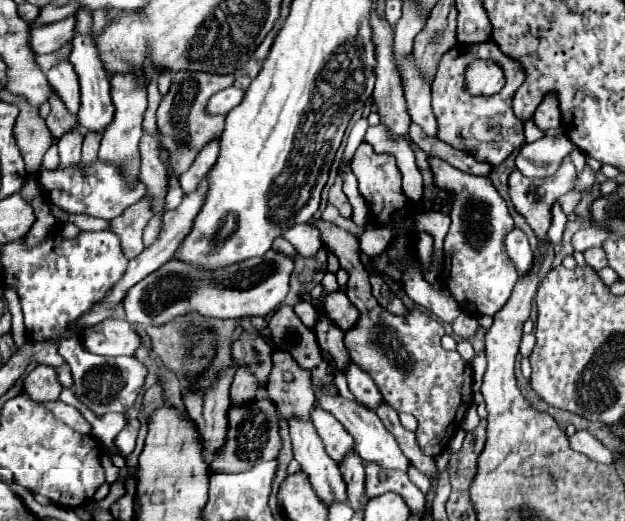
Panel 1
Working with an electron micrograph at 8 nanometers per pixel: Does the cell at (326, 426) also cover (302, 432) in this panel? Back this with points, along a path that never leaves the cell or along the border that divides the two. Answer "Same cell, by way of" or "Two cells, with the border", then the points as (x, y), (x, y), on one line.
Two cells, with the border (309, 422), (312, 422), (314, 429), (317, 431), (318, 437), (322, 440), (326, 453), (332, 459), (334, 459), (334, 461), (338, 462)

